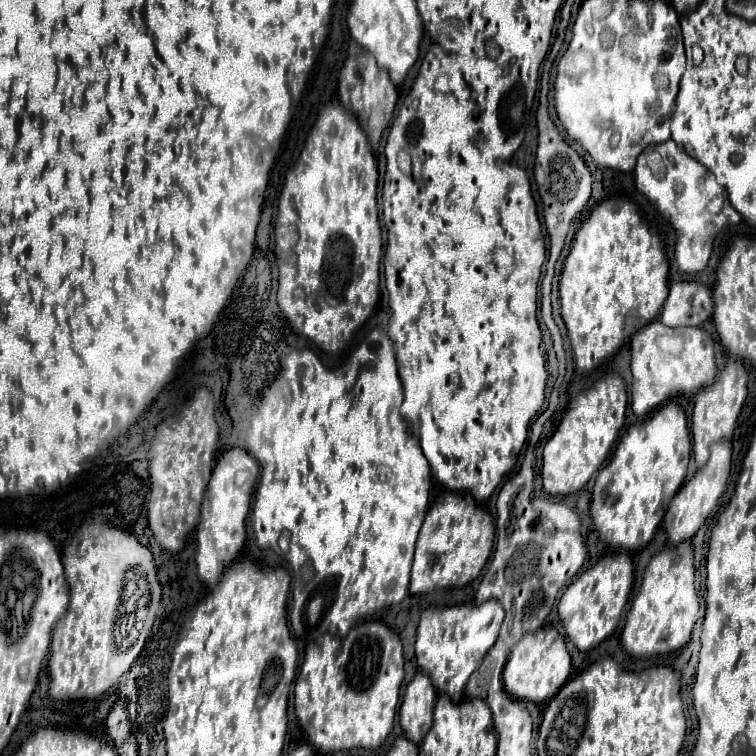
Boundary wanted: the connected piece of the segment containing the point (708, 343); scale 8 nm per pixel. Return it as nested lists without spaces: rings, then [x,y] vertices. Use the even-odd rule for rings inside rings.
[[[654,320],[640,328],[630,340],[630,372],[632,372],[632,412],[646,416],[674,394],[686,398],[694,396],[704,384],[712,384],[716,378],[714,344],[708,332],[702,328],[664,328],[660,320]]]

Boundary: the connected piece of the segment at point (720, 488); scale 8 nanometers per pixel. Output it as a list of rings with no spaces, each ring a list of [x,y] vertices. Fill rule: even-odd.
[[[728,442],[716,444],[712,448],[708,464],[704,468],[700,468],[696,472],[696,476],[688,484],[684,484],[678,490],[678,494],[672,498],[668,512],[664,516],[664,528],[666,528],[670,544],[680,544],[680,540],[690,540],[698,532],[698,528],[706,522],[708,514],[718,504],[718,498],[726,490],[726,482],[730,476],[730,456],[732,456],[732,446]]]

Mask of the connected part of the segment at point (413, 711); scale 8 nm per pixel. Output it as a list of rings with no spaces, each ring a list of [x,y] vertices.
[[[420,670],[414,680],[408,684],[402,706],[400,706],[400,724],[404,734],[414,744],[420,744],[432,728],[432,712],[436,704],[438,692],[432,686],[430,678]]]

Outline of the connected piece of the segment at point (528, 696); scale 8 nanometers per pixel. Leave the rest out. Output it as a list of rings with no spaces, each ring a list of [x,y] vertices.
[[[544,626],[536,630],[534,634],[524,636],[524,640],[520,640],[516,648],[512,650],[502,672],[504,688],[516,700],[544,704],[552,700],[552,696],[556,696],[556,692],[568,682],[570,666],[572,666],[572,658],[570,658],[564,638],[552,626]]]

